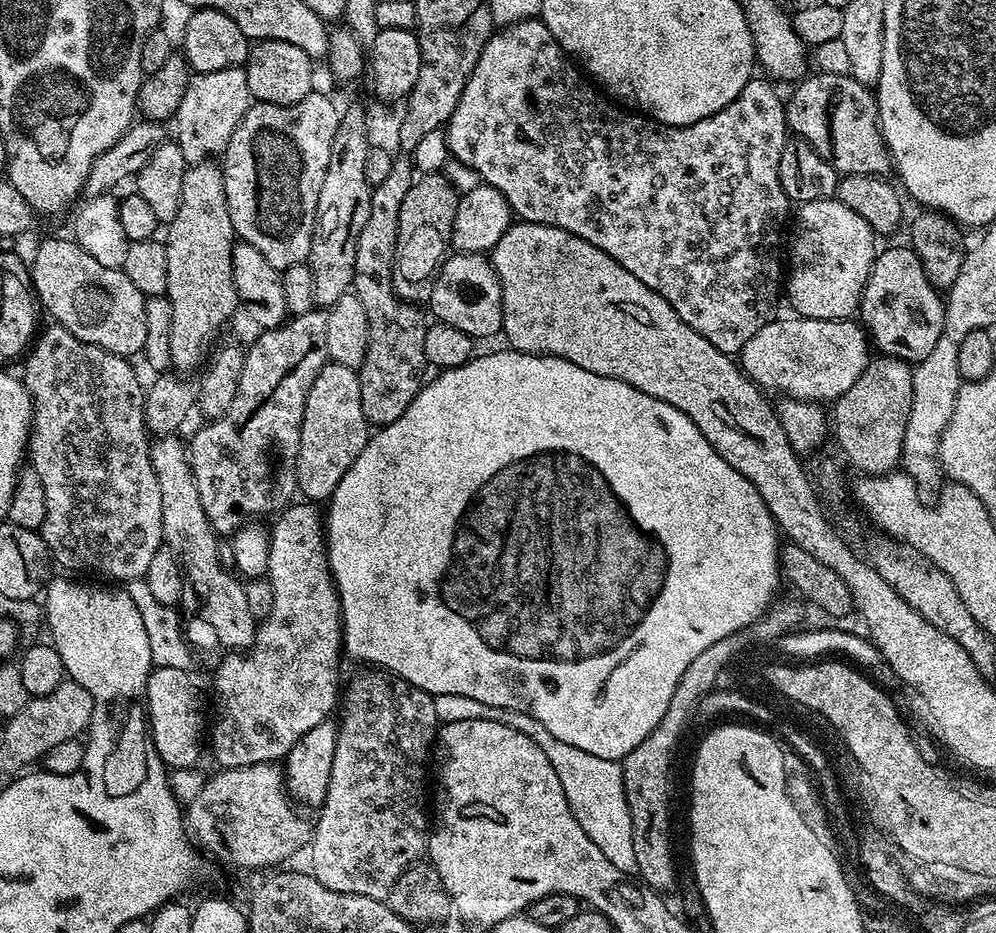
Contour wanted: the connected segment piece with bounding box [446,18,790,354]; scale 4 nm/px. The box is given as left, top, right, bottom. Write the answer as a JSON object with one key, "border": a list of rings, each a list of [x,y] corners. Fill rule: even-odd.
{"border":[[[520,20],[516,24],[501,27],[486,42],[478,58],[478,66],[474,66],[474,72],[466,82],[466,90],[462,90],[462,98],[458,98],[458,106],[446,125],[448,151],[455,159],[457,156],[466,167],[473,168],[483,183],[494,186],[494,190],[502,193],[521,221],[549,224],[590,242],[590,246],[598,246],[598,250],[610,254],[614,262],[630,270],[638,282],[650,286],[650,290],[666,298],[678,318],[682,318],[686,326],[698,330],[706,342],[718,346],[718,350],[736,354],[746,346],[746,342],[750,342],[750,338],[754,338],[754,334],[758,334],[758,330],[762,330],[762,326],[774,319],[777,315],[776,303],[780,298],[782,300],[780,247],[784,248],[786,244],[784,223],[787,220],[789,223],[790,220],[790,201],[778,178],[778,162],[782,158],[784,144],[790,138],[790,129],[786,104],[778,100],[773,85],[767,79],[764,80],[749,80],[738,98],[730,102],[730,106],[710,114],[710,118],[702,118],[702,122],[694,122],[690,126],[659,124],[657,120],[645,118],[635,111],[615,108],[611,104],[613,101],[577,67],[572,57],[554,38],[554,34],[546,30],[543,20]]]}

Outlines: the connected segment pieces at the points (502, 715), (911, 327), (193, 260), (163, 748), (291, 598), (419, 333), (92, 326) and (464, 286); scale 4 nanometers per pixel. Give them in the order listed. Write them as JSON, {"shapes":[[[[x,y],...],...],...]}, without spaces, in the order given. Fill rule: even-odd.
{"shapes":[[[[442,694],[434,696],[434,714],[441,725],[450,722],[470,722],[471,720],[489,720],[502,722],[530,738],[546,758],[550,758],[550,766],[554,766],[554,774],[558,774],[558,782],[562,782],[562,790],[566,790],[566,802],[570,802],[570,810],[574,818],[578,818],[578,826],[586,830],[586,838],[618,866],[618,870],[629,874],[636,872],[634,860],[633,835],[631,833],[631,814],[627,808],[626,790],[623,789],[623,770],[621,761],[598,758],[598,754],[586,754],[586,750],[578,750],[578,746],[569,746],[562,742],[542,726],[531,714],[522,714],[514,710],[506,710],[498,706],[486,706],[482,702],[474,702],[474,698],[466,698],[466,694]]],[[[911,246],[888,248],[885,252],[883,249],[877,255],[861,294],[858,311],[877,353],[919,362],[934,350],[934,342],[938,342],[938,334],[944,325],[944,300],[928,300],[932,295],[932,284]]],[[[203,160],[201,164],[188,167],[182,178],[178,214],[174,214],[166,232],[168,240],[163,241],[166,250],[166,295],[174,310],[174,318],[170,318],[171,367],[177,373],[188,374],[191,368],[199,369],[205,363],[216,331],[238,312],[232,269],[232,248],[238,237],[230,222],[224,169],[219,163]]],[[[155,667],[148,676],[146,714],[152,741],[169,769],[195,767],[206,740],[208,717],[204,712],[202,692],[189,671],[173,667]]],[[[293,502],[288,505],[287,508],[283,509],[275,517],[276,525],[270,528],[270,535],[269,535],[269,562],[268,562],[268,569],[266,579],[268,580],[270,586],[273,588],[273,600],[272,600],[272,609],[270,610],[267,617],[261,619],[259,621],[258,627],[256,629],[256,637],[252,639],[252,645],[247,648],[247,650],[240,651],[240,650],[232,650],[229,651],[227,654],[224,654],[224,657],[220,660],[220,665],[216,668],[216,677],[212,680],[212,688],[216,691],[216,721],[214,719],[211,721],[210,724],[210,744],[212,740],[212,756],[214,759],[217,760],[217,765],[220,768],[237,768],[238,766],[254,766],[255,764],[271,764],[273,762],[280,762],[283,761],[284,757],[287,756],[288,751],[294,746],[294,742],[298,742],[298,738],[302,738],[302,734],[307,734],[308,731],[314,730],[314,726],[318,726],[324,720],[329,719],[333,714],[332,707],[337,707],[338,704],[338,693],[341,691],[342,683],[340,684],[340,656],[342,660],[342,649],[344,647],[344,625],[340,622],[340,596],[336,593],[336,583],[334,582],[334,578],[332,577],[332,571],[330,570],[330,566],[328,565],[328,542],[326,539],[326,520],[325,517],[322,515],[321,509],[320,512],[315,503],[312,502]]],[[[397,155],[390,166],[390,175],[383,182],[378,182],[371,189],[370,212],[366,219],[366,224],[362,227],[361,234],[358,235],[357,253],[354,254],[354,274],[351,284],[351,291],[356,293],[358,302],[362,302],[362,306],[366,309],[366,322],[370,322],[370,342],[366,342],[366,358],[362,362],[362,366],[358,369],[360,378],[360,389],[362,390],[362,414],[368,419],[369,425],[383,426],[394,422],[398,418],[402,418],[402,414],[406,414],[406,406],[410,406],[410,402],[414,402],[414,398],[420,392],[422,385],[425,383],[426,375],[424,376],[424,368],[429,367],[428,359],[426,358],[426,330],[428,324],[424,316],[419,312],[415,303],[407,300],[401,300],[396,295],[394,290],[394,282],[392,281],[392,267],[394,266],[394,258],[396,257],[396,239],[398,238],[398,210],[402,210],[402,198],[406,198],[406,194],[410,190],[410,186],[414,183],[414,165],[407,155]]],[[[75,239],[68,240],[44,240],[36,248],[36,253],[30,256],[30,284],[34,289],[34,295],[46,311],[52,315],[51,319],[60,324],[74,338],[81,340],[83,344],[102,346],[102,350],[110,350],[114,354],[125,358],[143,353],[146,342],[146,298],[126,278],[124,271],[118,268],[102,266],[95,258],[90,258],[86,250],[77,244]]],[[[456,252],[449,255],[441,263],[432,282],[432,292],[426,301],[427,307],[432,307],[432,312],[437,321],[446,326],[454,326],[458,330],[470,334],[474,338],[492,336],[504,327],[502,322],[502,286],[498,274],[494,270],[491,259],[478,252]]]]}

